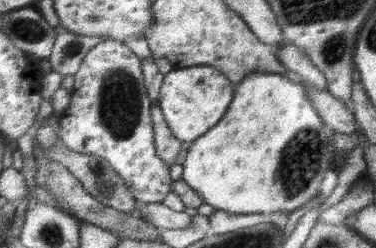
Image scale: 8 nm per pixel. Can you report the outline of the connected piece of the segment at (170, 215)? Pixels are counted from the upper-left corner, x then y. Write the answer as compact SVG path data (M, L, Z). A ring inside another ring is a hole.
M139 203L135 205L135 213L140 217L145 217L158 229L183 229L189 226L191 215L185 211L174 211L159 203Z

